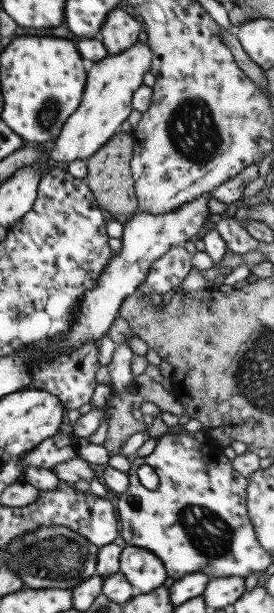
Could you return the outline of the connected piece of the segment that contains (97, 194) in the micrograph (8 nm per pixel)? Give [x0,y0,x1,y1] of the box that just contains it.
[83,130,138,219]

